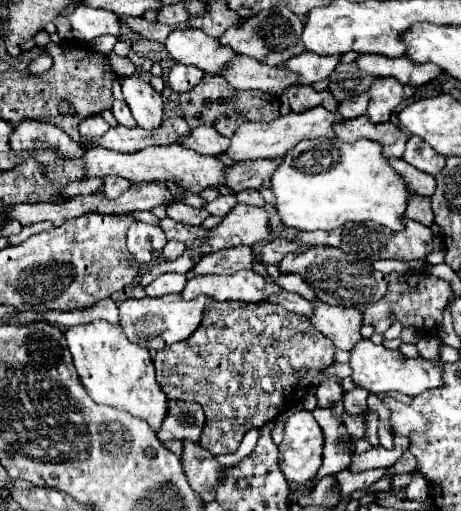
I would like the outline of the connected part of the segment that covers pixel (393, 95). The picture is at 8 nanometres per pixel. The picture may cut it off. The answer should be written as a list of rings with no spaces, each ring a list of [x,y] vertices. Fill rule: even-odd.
[[[375,78],[371,88],[367,90],[369,96],[369,106],[367,106],[367,116],[373,124],[387,122],[391,112],[407,100],[415,92],[413,86],[401,84],[393,78]]]

